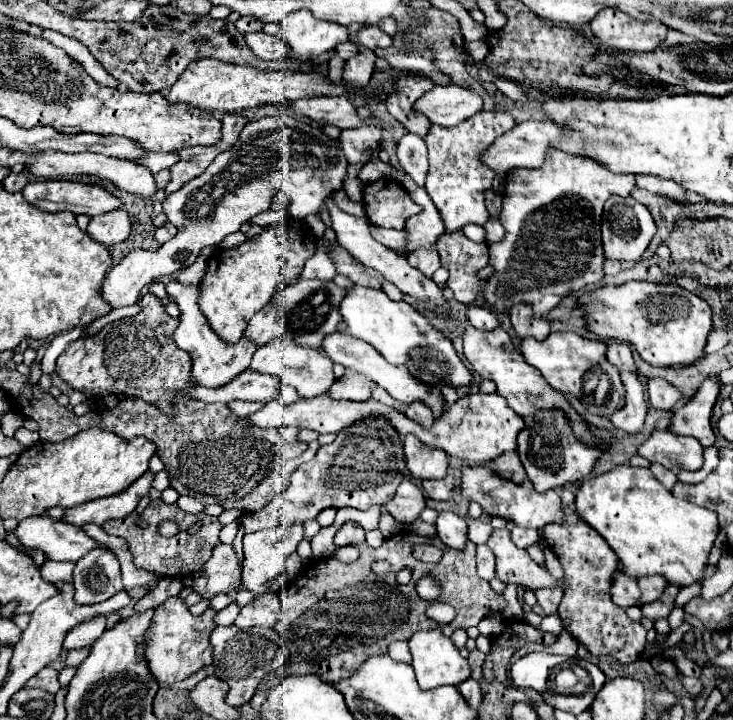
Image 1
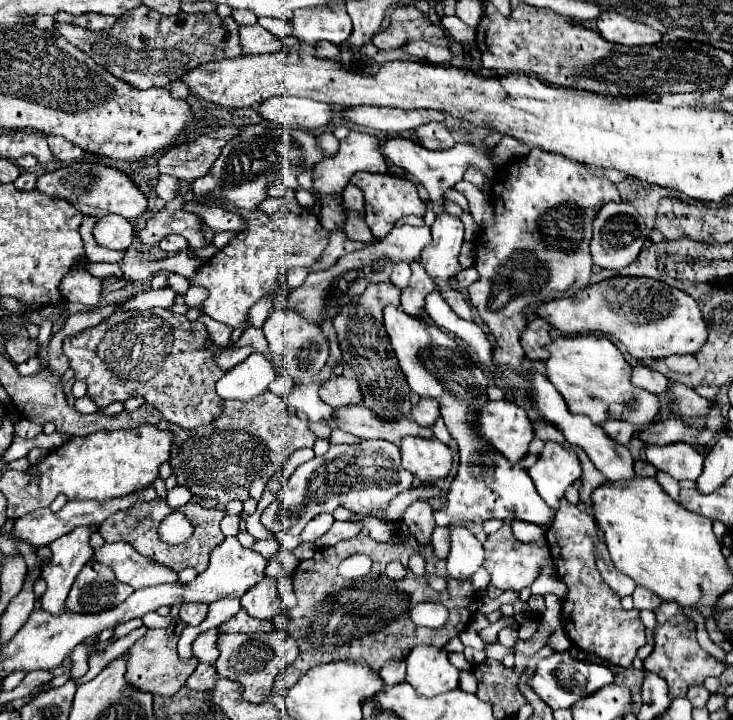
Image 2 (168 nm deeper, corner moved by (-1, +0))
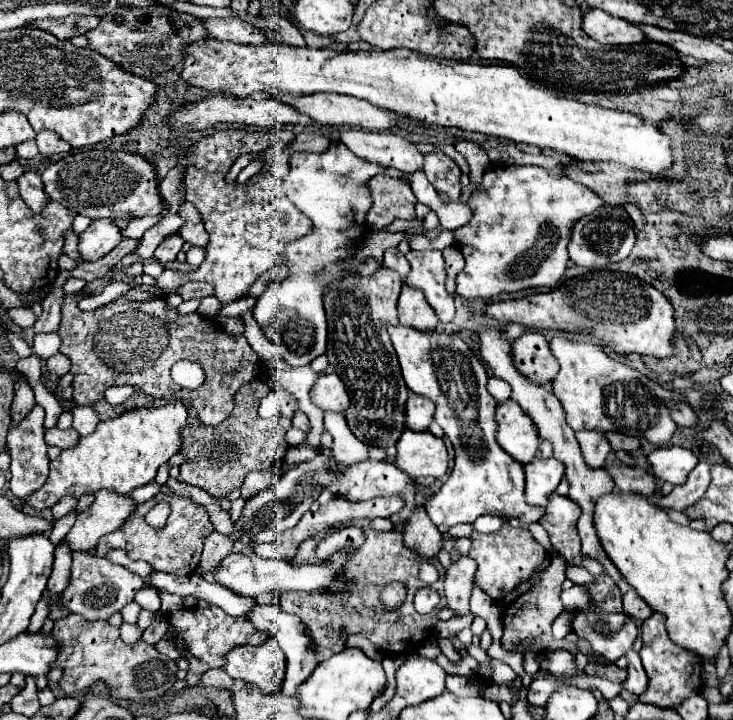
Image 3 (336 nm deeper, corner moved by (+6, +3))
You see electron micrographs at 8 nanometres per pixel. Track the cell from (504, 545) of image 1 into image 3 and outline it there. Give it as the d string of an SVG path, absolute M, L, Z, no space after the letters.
M509 522L501 526L501 530L493 534L471 534L471 550L469 556L477 562L475 572L475 584L487 592L495 602L501 602L519 582L529 580L533 572L543 564L547 552L543 546L531 536L531 532L525 532L523 528L515 528Z

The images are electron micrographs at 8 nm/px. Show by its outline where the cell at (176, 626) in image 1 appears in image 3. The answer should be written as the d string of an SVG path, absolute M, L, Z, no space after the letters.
M69 614L55 622L55 642L59 644L59 656L51 668L63 670L59 686L65 694L87 692L93 684L103 682L109 688L111 698L115 700L133 700L145 702L159 698L165 690L173 686L177 680L177 664L169 660L165 654L159 654L155 646L147 642L137 642L133 646L125 644L119 638L119 630L109 622L91 622L83 620L79 614Z

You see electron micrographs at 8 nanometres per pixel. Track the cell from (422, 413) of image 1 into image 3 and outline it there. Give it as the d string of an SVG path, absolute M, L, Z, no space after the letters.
M409 394L407 410L405 410L405 426L413 432L423 432L433 422L435 404L419 394Z

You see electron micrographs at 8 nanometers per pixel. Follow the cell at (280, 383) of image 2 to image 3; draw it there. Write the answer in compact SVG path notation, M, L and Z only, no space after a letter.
M271 390L271 392L261 400L259 414L261 414L261 416L265 416L265 418L279 416L279 402L277 402L277 396L275 396L275 392L273 392L273 390Z

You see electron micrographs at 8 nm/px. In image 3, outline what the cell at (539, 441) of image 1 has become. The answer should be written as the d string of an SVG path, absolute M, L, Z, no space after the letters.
M533 460L525 466L525 500L533 506L547 506L549 494L565 474L565 466L555 460Z

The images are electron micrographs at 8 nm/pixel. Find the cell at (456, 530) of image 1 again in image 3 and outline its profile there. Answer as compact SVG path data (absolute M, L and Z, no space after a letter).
M469 556L455 560L447 570L445 598L447 598L447 608L453 610L455 616L469 614L469 598L473 590L475 570L477 570L477 564Z

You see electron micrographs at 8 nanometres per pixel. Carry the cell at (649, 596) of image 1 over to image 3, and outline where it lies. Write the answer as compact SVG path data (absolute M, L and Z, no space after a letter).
M629 588L623 596L623 612L631 618L637 618L637 620L647 620L653 614L649 604L633 588Z

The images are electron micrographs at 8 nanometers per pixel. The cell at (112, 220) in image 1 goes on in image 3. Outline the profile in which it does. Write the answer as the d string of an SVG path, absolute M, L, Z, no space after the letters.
M93 220L91 226L79 236L77 252L85 262L95 262L109 254L121 242L121 232L111 220Z

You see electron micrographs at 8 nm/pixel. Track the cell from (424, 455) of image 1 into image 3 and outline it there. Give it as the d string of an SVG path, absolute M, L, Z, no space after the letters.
M405 430L397 442L395 464L415 480L443 478L447 472L445 442L431 432Z

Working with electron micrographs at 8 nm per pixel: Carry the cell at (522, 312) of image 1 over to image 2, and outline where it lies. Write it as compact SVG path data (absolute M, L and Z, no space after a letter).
M526 329L522 335L520 335L520 341L522 341L522 347L524 347L524 353L530 357L530 359L546 359L548 357L548 351L544 349L544 345L550 341L548 335L538 335L530 329Z

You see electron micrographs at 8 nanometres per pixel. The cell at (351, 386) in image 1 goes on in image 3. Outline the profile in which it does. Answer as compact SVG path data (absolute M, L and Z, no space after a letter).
M321 374L311 388L311 402L321 410L345 412L349 408L347 390L337 374Z

